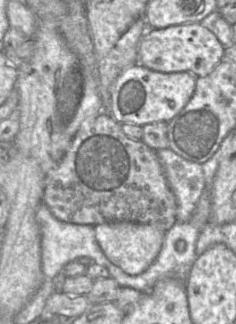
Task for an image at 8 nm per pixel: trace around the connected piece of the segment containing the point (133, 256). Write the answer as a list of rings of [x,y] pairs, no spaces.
[[[118,221],[94,226],[95,238],[106,257],[128,275],[146,271],[158,257],[166,231],[144,223]]]

